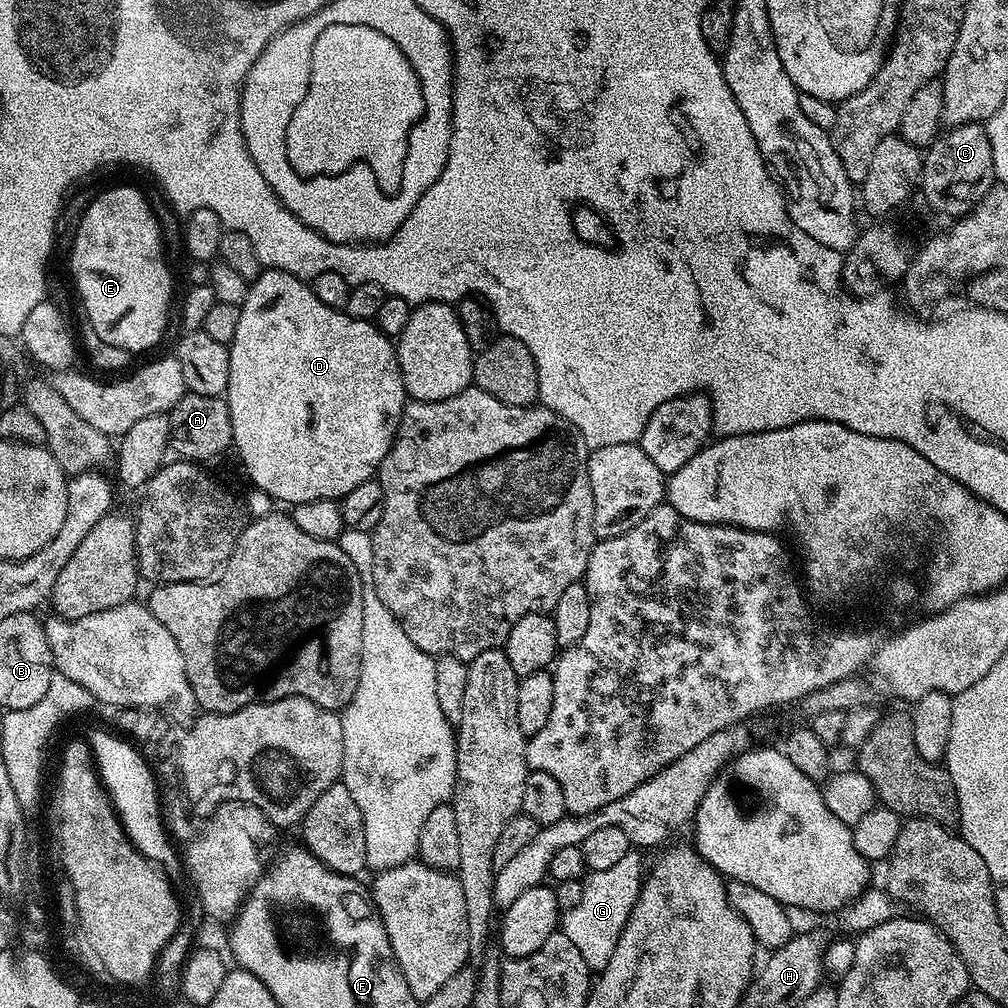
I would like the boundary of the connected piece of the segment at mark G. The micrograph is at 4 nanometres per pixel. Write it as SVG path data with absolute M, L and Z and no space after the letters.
M628 852L615 866L606 870L588 872L576 905L563 913L562 931L566 938L570 938L570 942L574 942L593 973L603 972L606 962L610 962L610 954L614 954L614 946L618 946L618 938L630 918L630 910L634 910L634 902L646 875L646 864L644 868L638 852Z

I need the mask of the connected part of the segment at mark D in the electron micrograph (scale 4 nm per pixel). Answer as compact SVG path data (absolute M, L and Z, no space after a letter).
M270 268L261 271L260 277L249 283L244 303L240 305L238 330L234 334L228 353L230 354L230 382L226 399L232 419L234 452L240 455L249 478L266 495L281 500L285 506L311 500L339 501L346 494L350 494L354 486L362 486L362 482L373 479L377 475L380 463L386 458L392 439L396 437L396 427L400 415L404 412L406 393L400 367L396 361L393 341L382 335L373 321L350 318L341 309L326 306L326 302L318 302L318 298L305 281L298 279L297 276L280 272L277 268Z

